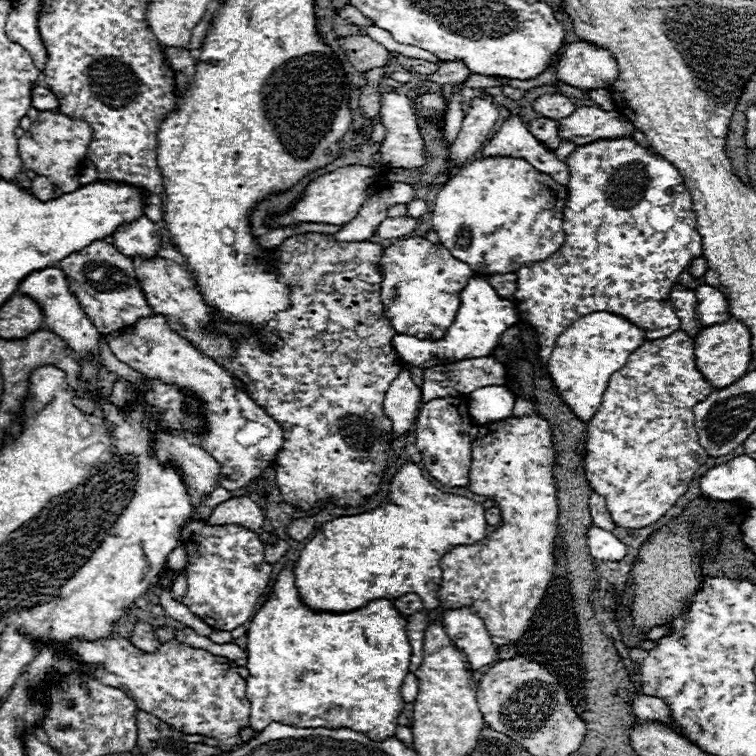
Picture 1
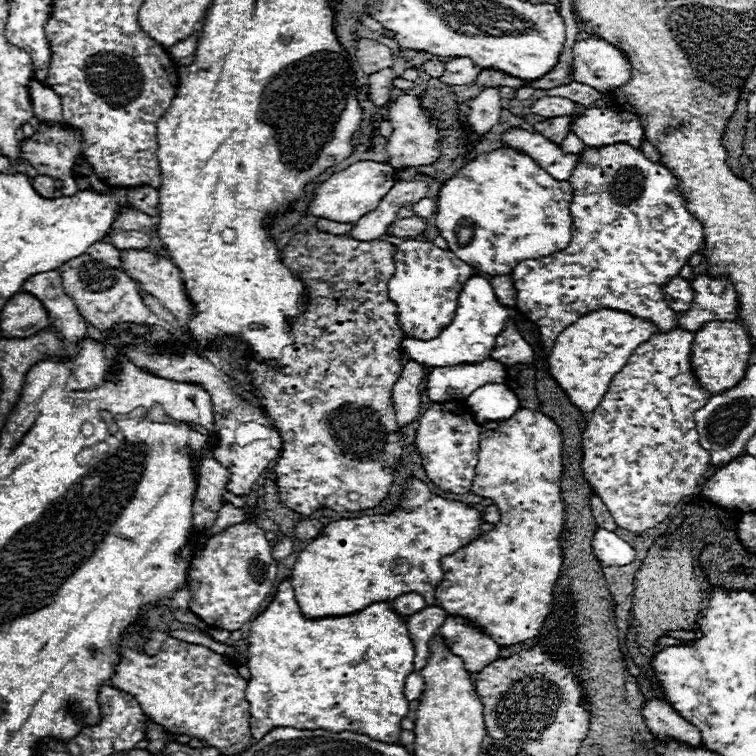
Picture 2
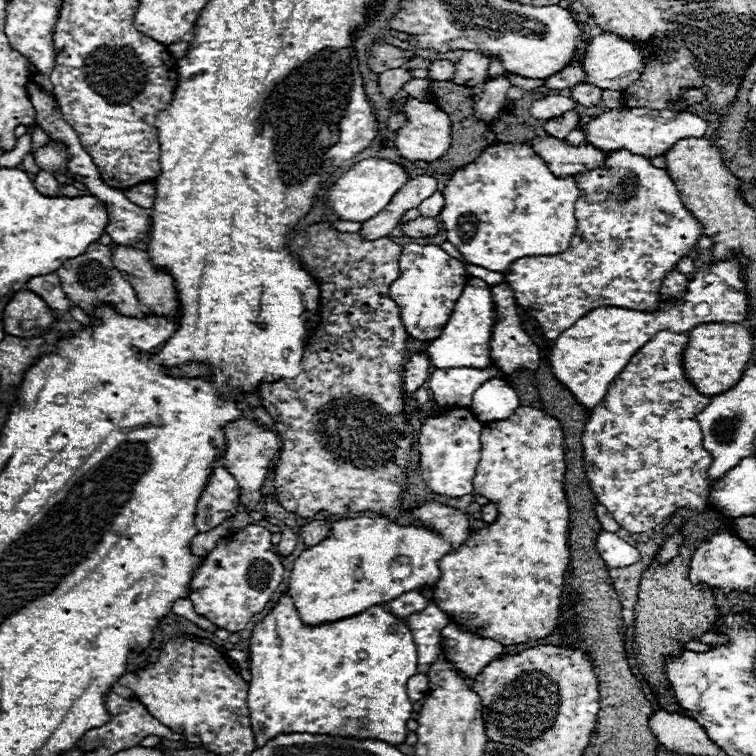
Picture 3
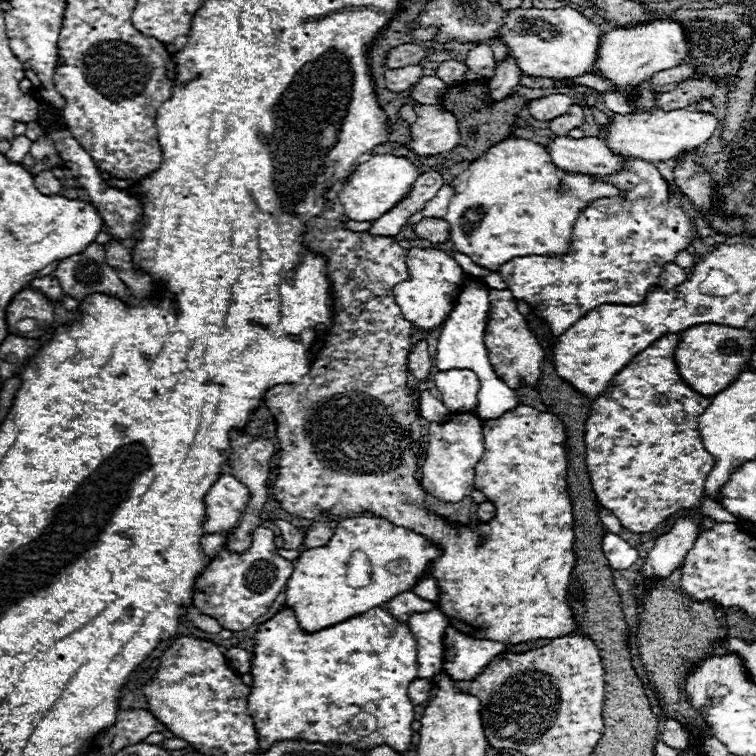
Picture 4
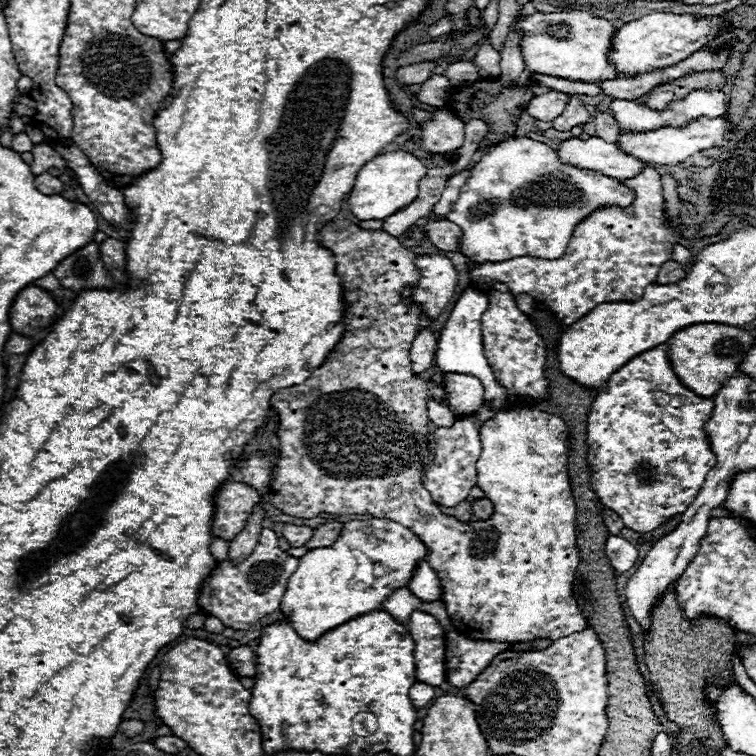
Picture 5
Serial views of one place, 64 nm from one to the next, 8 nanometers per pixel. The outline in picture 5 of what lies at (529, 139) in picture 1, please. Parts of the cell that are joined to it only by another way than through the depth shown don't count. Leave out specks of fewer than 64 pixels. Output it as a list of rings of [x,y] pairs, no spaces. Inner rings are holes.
[[[600,138],[564,140],[558,152],[560,160],[568,160],[568,164],[576,164],[578,168],[592,168],[596,172],[604,172],[606,176],[616,176],[618,180],[632,178],[644,168],[640,158],[622,152],[616,148],[616,144],[608,144]]]

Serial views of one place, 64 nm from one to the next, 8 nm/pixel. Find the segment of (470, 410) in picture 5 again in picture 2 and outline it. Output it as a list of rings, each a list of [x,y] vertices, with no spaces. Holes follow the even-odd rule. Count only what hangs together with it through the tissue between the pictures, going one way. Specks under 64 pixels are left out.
[[[488,358],[480,364],[432,368],[428,372],[428,398],[436,402],[466,400],[476,388],[488,382],[504,382],[506,368]]]

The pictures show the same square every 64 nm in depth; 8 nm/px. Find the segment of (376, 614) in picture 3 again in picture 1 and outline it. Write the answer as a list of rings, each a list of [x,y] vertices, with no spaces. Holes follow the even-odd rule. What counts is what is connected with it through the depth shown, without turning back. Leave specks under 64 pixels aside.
[[[288,564],[280,574],[278,580],[272,586],[272,592],[268,594],[266,604],[260,608],[260,612],[250,620],[250,628],[248,628],[248,662],[246,668],[250,670],[250,676],[246,678],[248,686],[246,686],[246,696],[252,704],[252,712],[250,712],[250,726],[254,728],[256,734],[260,734],[268,724],[272,722],[280,722],[280,724],[290,724],[290,726],[298,726],[298,728],[350,728],[356,732],[362,732],[366,736],[370,736],[372,740],[386,740],[390,736],[396,734],[396,726],[398,726],[398,714],[404,710],[404,700],[400,694],[404,676],[410,672],[410,656],[412,656],[412,648],[406,636],[406,620],[404,616],[392,606],[390,600],[374,600],[368,602],[366,606],[354,610],[354,612],[342,612],[342,614],[332,614],[332,612],[312,612],[310,608],[306,608],[300,598],[298,598],[298,590],[294,586],[294,566]]]

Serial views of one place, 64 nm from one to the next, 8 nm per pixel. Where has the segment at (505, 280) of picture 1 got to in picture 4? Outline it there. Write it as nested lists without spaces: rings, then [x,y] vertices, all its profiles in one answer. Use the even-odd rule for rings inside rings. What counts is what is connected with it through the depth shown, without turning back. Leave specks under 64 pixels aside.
[[[490,290],[490,310],[488,310],[488,322],[486,322],[486,334],[484,344],[488,350],[490,364],[496,372],[496,376],[512,390],[528,386],[538,388],[540,380],[540,364],[544,360],[544,350],[534,332],[530,330],[524,316],[516,310],[516,300],[508,290]]]

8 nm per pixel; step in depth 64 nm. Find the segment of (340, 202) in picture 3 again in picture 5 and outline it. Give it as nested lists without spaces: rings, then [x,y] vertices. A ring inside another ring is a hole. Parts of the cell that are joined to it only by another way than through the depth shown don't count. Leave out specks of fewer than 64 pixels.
[[[386,152],[364,164],[356,176],[356,184],[348,196],[352,214],[358,220],[384,220],[398,210],[412,204],[418,196],[418,182],[424,178],[428,168],[410,152]]]

